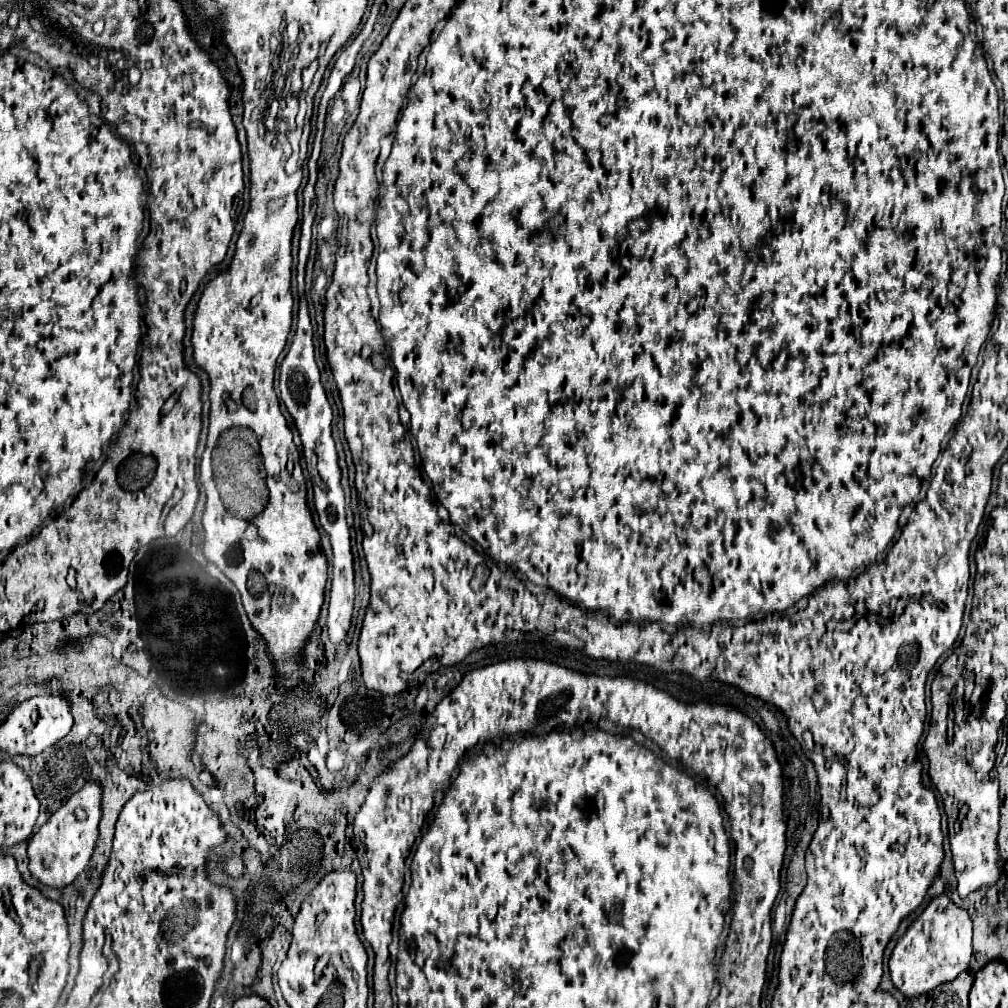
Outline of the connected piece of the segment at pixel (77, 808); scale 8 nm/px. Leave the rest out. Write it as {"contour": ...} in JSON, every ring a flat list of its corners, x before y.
{"contour":[[90,781,70,799,34,833,28,841,28,867,34,879,40,883,62,889,86,869,94,845,98,839,98,821,100,821,100,799,102,799,102,789,96,781]]}

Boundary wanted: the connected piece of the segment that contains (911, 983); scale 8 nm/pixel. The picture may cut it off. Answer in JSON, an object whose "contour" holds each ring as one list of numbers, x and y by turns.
{"contour":[[948,895,934,897,922,915,898,939,890,957,890,975,894,985,906,997,920,997,942,983,954,981,968,969,972,957,972,919]]}

